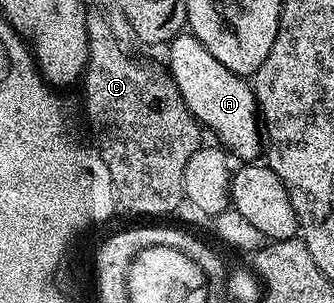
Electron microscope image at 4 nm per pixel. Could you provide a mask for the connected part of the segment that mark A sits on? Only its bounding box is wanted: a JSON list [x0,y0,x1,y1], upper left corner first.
[168,33,264,161]

